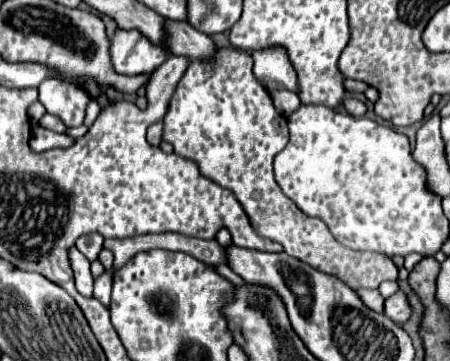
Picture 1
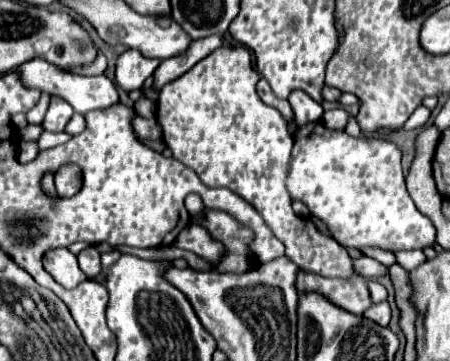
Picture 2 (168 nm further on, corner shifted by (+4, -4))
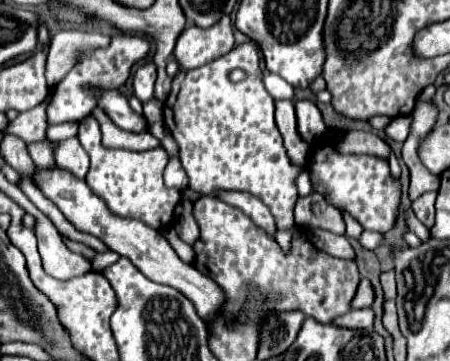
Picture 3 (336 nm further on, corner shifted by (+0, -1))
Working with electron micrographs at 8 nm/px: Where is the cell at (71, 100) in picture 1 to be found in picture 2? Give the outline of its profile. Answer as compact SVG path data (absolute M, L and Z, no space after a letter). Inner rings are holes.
M53 96L51 104L49 104L49 110L45 114L43 126L49 132L63 132L67 122L71 120L71 116L73 116L73 106L69 102L65 102L63 98Z

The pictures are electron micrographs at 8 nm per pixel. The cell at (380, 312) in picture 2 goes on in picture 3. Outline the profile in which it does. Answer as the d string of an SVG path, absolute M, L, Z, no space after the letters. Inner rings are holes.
M371 309L349 311L341 317L337 317L337 321L333 321L333 325L341 325L343 329L369 329L373 325L373 311Z

